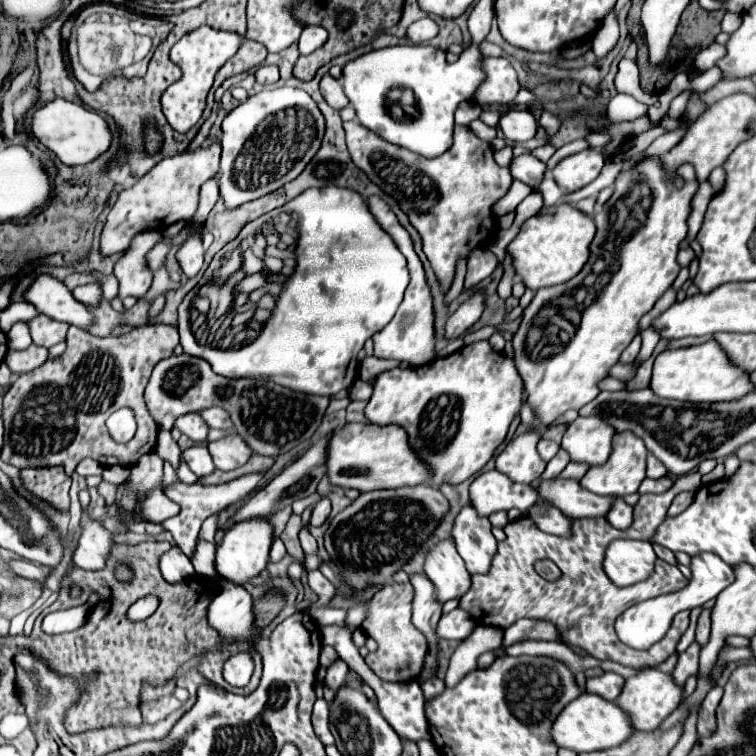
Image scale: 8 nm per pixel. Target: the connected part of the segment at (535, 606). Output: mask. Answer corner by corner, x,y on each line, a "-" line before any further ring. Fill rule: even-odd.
694,470
678,478
674,486
662,494
642,494
640,502
634,506
634,522
624,532
612,528
606,518
574,520
572,538
560,538
540,532
540,528
536,528
534,520
528,516
520,516
518,520
508,522
504,526
506,540
498,544
498,552
492,560
490,572
484,576
472,576
472,590
468,590
462,596
462,610
472,614
476,624
486,624
496,628
508,628
520,618
552,622
560,632
560,642
582,648
584,652
588,652
598,660
612,660
634,670
662,664
674,652
680,636
688,628
688,614
678,614
676,620
672,620
672,628
666,632
666,636
648,650
634,650
622,644
614,632
614,620
626,608
638,602
682,590
688,584
688,578
682,576
676,565
669,565
657,559
654,572
648,580
638,582
634,586
616,588
612,586
610,580
606,580
602,572
602,560
608,544
614,538
650,540
656,534
656,528
666,520
666,512
674,496
684,490
698,490
700,486
702,486
702,474
-
536,560
552,560
560,568
562,576
554,582
544,580
534,570

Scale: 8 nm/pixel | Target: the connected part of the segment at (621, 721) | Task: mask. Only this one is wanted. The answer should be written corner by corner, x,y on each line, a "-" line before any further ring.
582,692
578,698
574,698
560,712
560,716
552,726
554,742
560,748
572,748
576,752
596,752
596,750
614,748
632,734
634,734
634,728
628,720
628,714
616,702
608,702
602,696
596,696
590,692

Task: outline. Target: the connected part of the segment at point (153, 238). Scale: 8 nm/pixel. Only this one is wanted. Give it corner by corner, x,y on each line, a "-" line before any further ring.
148,230
140,232
132,238
128,250
114,264
114,276
120,282
120,298
136,296
142,298
152,286
152,272
146,264
146,254
154,248
162,238
162,232

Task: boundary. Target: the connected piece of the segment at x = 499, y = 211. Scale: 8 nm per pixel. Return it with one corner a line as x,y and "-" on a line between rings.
514,180
512,186
510,186
510,190
506,192
506,196
500,198
500,200
494,204
494,208
492,208
494,214
496,214
496,216
502,216
502,214
506,214
506,212
516,210
516,206
518,206
530,192
532,192
532,188
530,188
528,184
522,184
520,180

